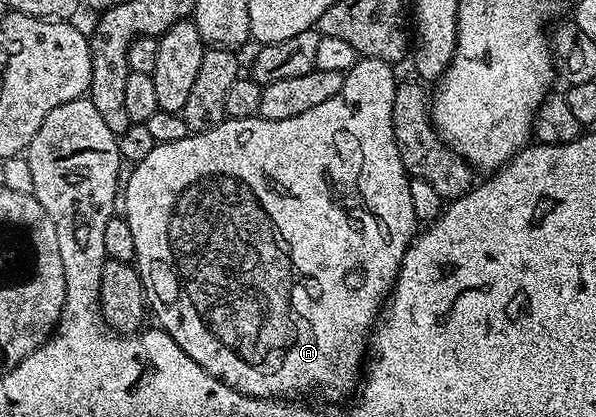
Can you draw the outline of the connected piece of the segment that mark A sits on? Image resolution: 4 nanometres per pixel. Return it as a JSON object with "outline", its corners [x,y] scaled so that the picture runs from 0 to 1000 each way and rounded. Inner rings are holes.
{"outline":[[[601,139],[601,146],[587,170],[579,173],[576,213],[555,233],[555,242],[542,242],[542,252],[529,252],[529,261],[515,261],[515,271],[502,271],[502,281],[482,281],[482,290],[455,290],[426,281],[421,285],[388,285],[379,283],[378,293],[352,305],[347,314],[329,319],[310,319],[305,333],[297,333],[292,343],[265,341],[260,357],[240,386],[233,386],[218,410],[216,432],[206,439],[206,487],[210,477],[210,504],[206,518],[220,544],[220,559],[227,573],[227,638],[237,659],[237,679],[243,686],[243,712],[248,743],[263,763],[262,782],[277,794],[327,866],[327,875],[341,875],[354,904],[372,909],[389,938],[399,938],[409,947],[419,947],[430,957],[475,957],[487,952],[512,952],[525,935],[540,938],[547,947],[547,959],[572,962],[577,947],[591,950],[601,935],[602,911],[609,899],[609,873],[616,861],[616,815],[622,803],[622,787],[634,772],[643,743],[643,729],[654,715],[661,679],[666,676],[666,659],[673,650],[673,628],[683,607],[686,585],[693,580],[703,554],[703,537],[696,520],[696,499],[690,492],[690,453],[686,451],[688,420],[681,415],[676,386],[669,376],[669,348],[663,338],[663,309],[659,307],[659,245],[663,242],[663,213],[669,197],[668,182],[659,182],[661,163],[646,151],[641,141]]]}

